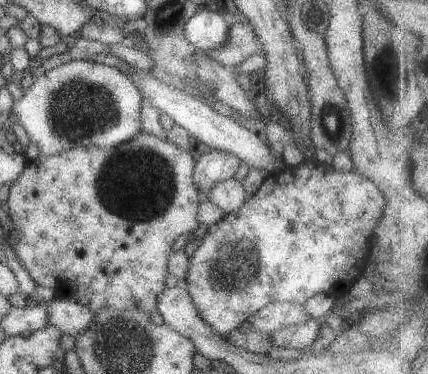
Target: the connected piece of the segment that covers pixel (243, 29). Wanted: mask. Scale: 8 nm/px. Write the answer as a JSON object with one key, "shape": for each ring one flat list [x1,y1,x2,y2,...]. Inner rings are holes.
{"shape":[[238,16,228,27,227,42,218,49,203,52,219,64,234,68,248,56,259,54,261,50,253,27,247,20]]}

